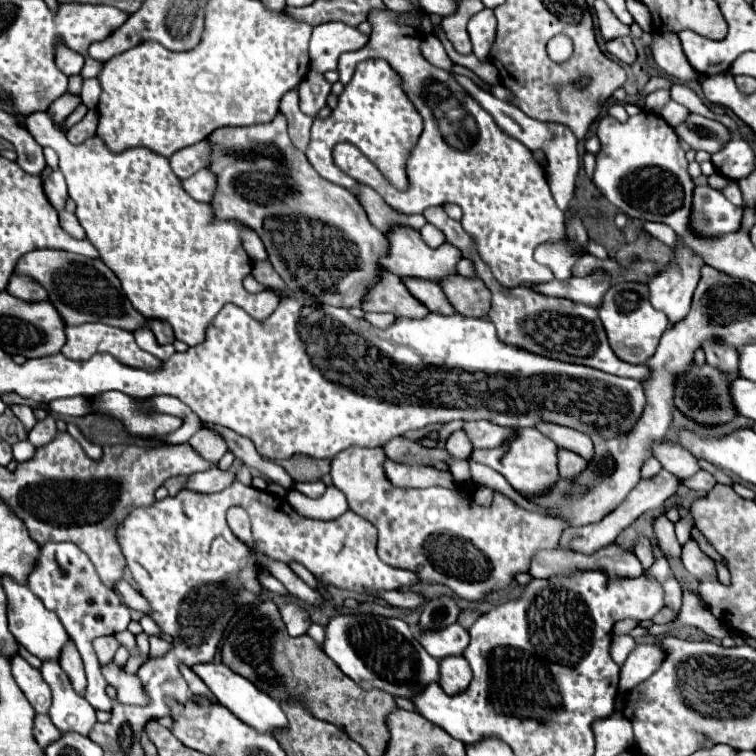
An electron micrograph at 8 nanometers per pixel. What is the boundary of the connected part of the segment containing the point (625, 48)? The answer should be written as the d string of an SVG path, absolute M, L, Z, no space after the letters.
M619 37L619 39L611 39L605 43L605 49L615 55L619 61L623 63L633 63L637 59L635 47L633 47L633 39L631 37Z

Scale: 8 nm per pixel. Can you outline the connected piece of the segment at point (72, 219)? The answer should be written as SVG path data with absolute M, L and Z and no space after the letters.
M61 211L59 213L59 221L61 221L61 227L75 239L85 239L85 231L83 227L79 225L77 217L73 213L67 213L67 211Z

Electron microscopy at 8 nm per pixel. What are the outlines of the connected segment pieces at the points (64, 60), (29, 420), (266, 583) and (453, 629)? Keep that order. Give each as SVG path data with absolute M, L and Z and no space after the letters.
M59 45L59 47L57 47L57 67L59 67L67 77L79 75L81 69L83 69L83 63L85 63L83 55L67 49L65 45Z
M13 405L11 409L13 409L13 413L19 417L19 421L25 425L25 429L27 429L27 433L29 433L29 431L33 429L33 425L37 423L33 409L27 407L27 405Z
M269 573L259 575L259 581L261 581L261 585L263 585L265 589L269 589L269 591L273 591L273 593L279 593L279 595L285 595L285 593L287 593L285 587L283 587L275 577L271 577Z
M453 623L439 631L421 631L417 639L431 657L443 659L449 655L463 655L463 649L469 643L469 633L459 623Z

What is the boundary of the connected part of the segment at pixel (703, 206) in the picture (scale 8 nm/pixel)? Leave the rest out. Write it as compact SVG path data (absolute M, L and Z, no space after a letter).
M709 185L695 187L691 225L701 235L725 235L741 227L743 209L731 205L721 191Z

